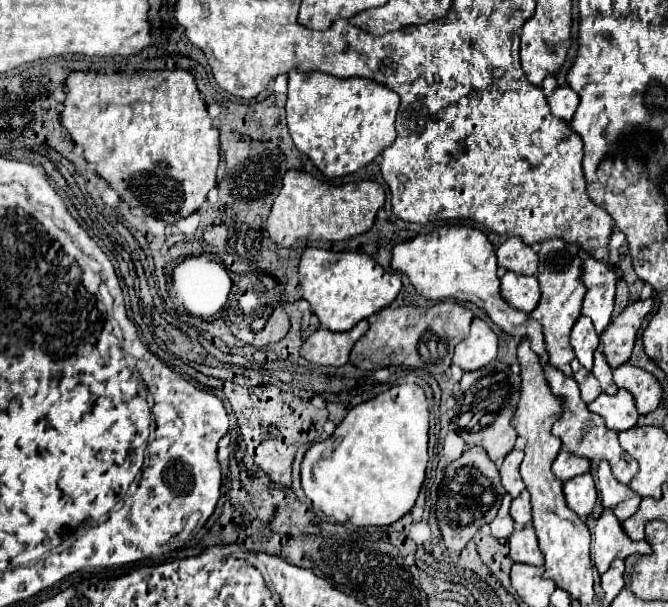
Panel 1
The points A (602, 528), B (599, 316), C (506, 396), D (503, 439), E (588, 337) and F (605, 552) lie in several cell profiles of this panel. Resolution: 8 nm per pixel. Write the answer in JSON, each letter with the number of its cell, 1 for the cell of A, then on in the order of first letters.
{"A":1,"B":2,"C":3,"D":3,"E":4,"F":1}

